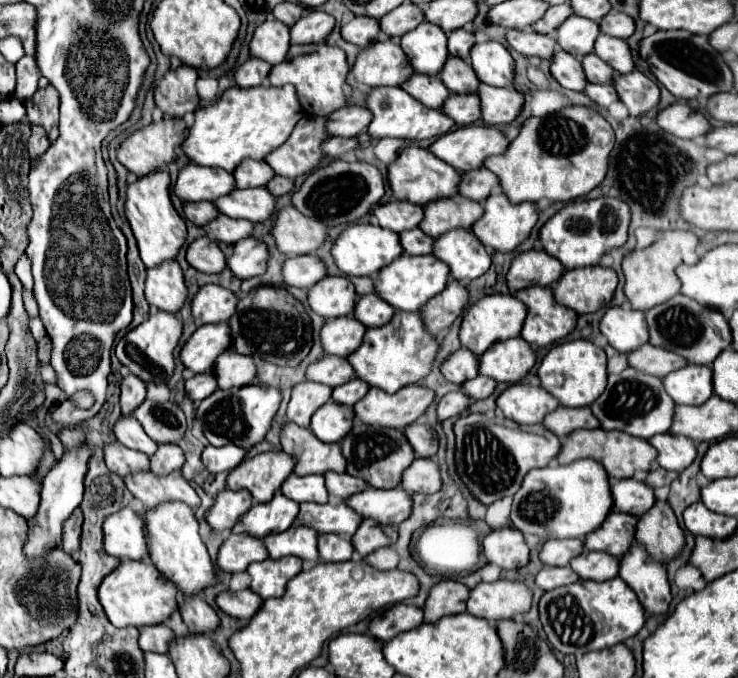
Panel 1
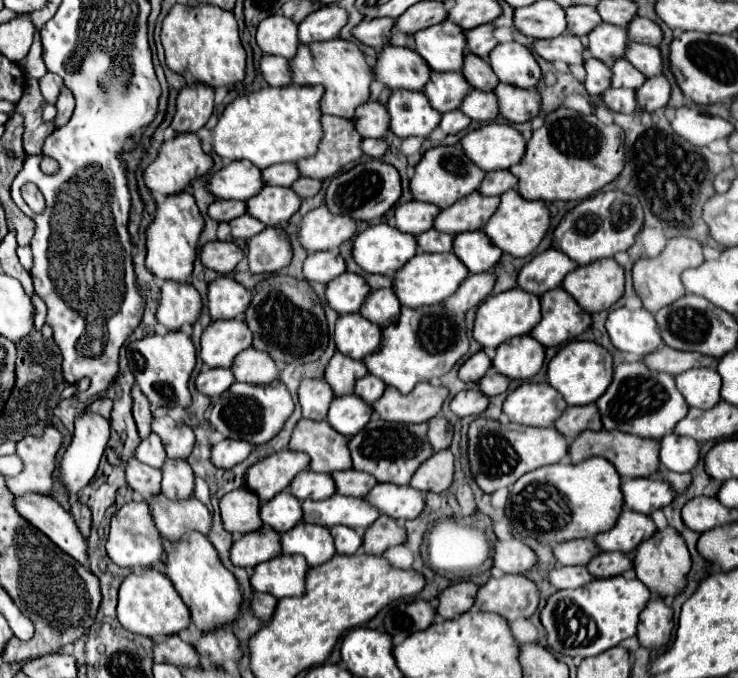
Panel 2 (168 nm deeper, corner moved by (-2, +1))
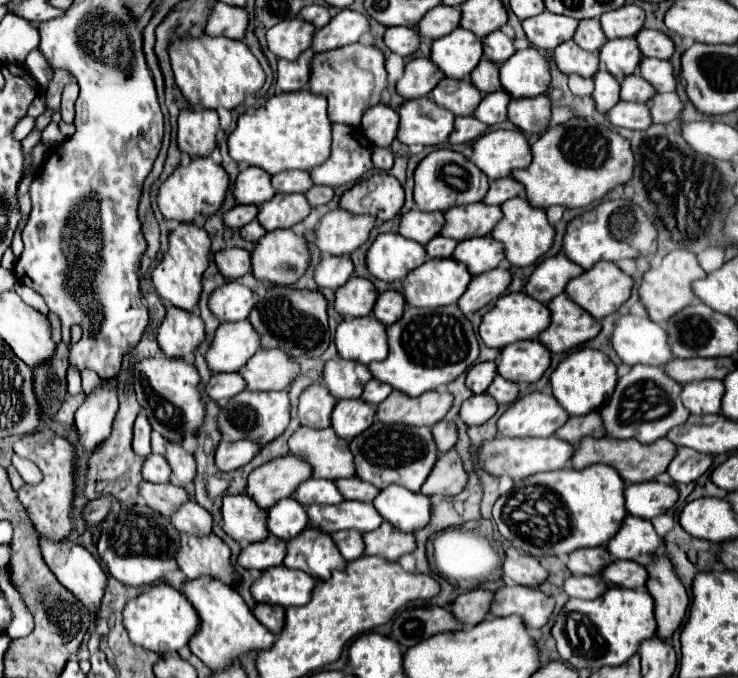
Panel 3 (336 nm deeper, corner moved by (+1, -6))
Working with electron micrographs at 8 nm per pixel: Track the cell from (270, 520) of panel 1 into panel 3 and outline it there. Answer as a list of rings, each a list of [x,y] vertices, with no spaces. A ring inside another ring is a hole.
[[[283,498],[267,512],[267,528],[281,540],[291,540],[301,530],[307,528],[307,512],[295,498]]]

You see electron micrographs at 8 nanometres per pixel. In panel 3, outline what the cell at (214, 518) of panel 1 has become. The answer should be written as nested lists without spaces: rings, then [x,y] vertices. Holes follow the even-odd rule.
[[[247,494],[225,496],[221,514],[221,526],[225,534],[229,534],[233,540],[241,544],[261,542],[269,536],[267,512],[261,510]]]

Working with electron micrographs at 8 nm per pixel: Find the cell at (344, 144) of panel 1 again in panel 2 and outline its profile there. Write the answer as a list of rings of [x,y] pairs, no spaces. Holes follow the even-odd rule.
[[[364,139],[360,147],[362,147],[364,155],[374,157],[374,159],[380,159],[388,151],[388,145],[384,139]]]

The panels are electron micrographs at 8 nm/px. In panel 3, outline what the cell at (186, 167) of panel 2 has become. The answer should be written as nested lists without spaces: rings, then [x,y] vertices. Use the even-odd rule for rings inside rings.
[[[211,156],[205,158],[193,158],[185,168],[177,166],[173,174],[159,186],[157,192],[157,204],[161,214],[167,220],[175,222],[193,222],[199,214],[213,214],[221,206],[225,192],[229,186],[229,176],[227,172],[213,162]]]

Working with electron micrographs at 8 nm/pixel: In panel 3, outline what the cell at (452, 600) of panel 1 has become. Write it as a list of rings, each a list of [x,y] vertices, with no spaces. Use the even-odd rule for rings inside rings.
[[[469,590],[465,594],[459,594],[451,604],[451,614],[457,622],[463,626],[471,626],[487,618],[489,604],[493,600],[493,592],[489,590]]]

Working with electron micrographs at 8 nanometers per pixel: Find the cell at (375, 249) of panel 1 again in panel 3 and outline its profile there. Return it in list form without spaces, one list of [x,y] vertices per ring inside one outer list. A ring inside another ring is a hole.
[[[391,232],[379,234],[367,250],[367,268],[383,282],[401,280],[425,260],[425,246]]]

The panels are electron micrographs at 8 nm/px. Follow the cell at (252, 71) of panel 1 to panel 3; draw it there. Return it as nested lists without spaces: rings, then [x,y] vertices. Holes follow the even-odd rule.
[[[305,50],[295,62],[287,62],[287,60],[277,62],[277,88],[281,92],[295,92],[307,88],[311,56],[313,52]]]

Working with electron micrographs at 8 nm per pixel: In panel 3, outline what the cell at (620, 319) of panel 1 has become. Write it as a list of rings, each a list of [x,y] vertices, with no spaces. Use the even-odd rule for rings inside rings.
[[[625,314],[615,322],[611,344],[617,356],[629,366],[663,366],[673,358],[665,330],[657,322],[633,314]]]

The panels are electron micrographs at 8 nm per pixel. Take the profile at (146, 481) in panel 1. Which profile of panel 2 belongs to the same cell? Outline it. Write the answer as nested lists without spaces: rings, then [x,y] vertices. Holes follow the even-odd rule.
[[[160,493],[158,497],[148,499],[148,505],[158,531],[170,543],[180,541],[188,531],[198,531],[202,535],[210,533],[212,515],[196,497],[190,497],[188,501],[170,501]]]

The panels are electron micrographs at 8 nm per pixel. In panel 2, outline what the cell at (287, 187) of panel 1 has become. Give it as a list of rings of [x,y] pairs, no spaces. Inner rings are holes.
[[[300,177],[292,189],[300,195],[300,197],[314,197],[320,189],[322,189],[322,181],[320,179],[310,179],[310,177]]]

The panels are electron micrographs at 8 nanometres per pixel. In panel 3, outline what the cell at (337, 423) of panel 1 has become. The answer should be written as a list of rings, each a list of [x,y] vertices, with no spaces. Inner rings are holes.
[[[361,398],[341,400],[337,402],[331,414],[331,426],[337,432],[337,436],[351,442],[355,436],[359,436],[365,428],[373,424],[373,416],[375,408],[371,404],[365,404]]]

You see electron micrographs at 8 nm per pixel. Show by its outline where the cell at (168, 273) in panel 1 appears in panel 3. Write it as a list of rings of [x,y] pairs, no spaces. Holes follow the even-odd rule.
[[[165,304],[165,318],[159,326],[159,346],[169,358],[183,358],[195,352],[201,344],[205,330],[197,312]]]

